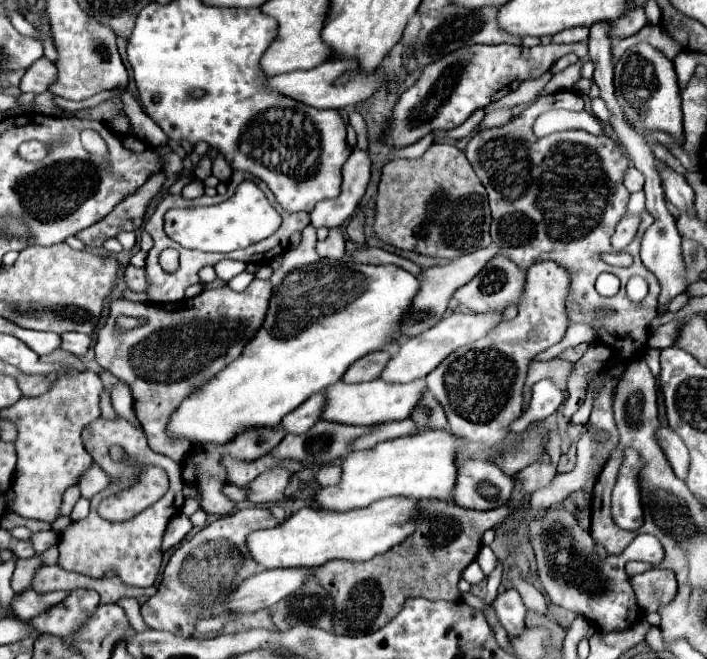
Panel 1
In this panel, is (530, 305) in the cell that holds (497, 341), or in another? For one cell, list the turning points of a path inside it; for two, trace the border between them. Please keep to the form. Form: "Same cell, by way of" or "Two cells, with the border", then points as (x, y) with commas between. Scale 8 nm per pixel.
Same cell, by way of (504, 336)

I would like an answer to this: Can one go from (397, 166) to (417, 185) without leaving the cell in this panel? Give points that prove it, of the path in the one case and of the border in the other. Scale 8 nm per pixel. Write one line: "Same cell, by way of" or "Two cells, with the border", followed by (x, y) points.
Same cell, by way of (412, 171)

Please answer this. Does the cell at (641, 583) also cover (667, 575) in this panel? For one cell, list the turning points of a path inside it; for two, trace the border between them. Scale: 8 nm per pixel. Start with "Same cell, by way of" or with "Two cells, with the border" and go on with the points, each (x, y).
Same cell, by way of (653, 575)

